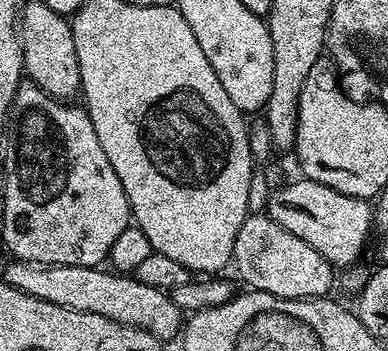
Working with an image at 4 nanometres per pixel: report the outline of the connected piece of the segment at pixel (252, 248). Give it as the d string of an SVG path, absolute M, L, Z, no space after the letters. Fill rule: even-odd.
M266 213L248 214L247 220L235 238L231 254L233 267L239 270L238 278L247 282L253 291L273 293L273 297L282 299L317 299L328 294L331 282L336 282L337 275L329 261L305 245L301 237L293 237L289 229L281 229L277 221L270 219Z

